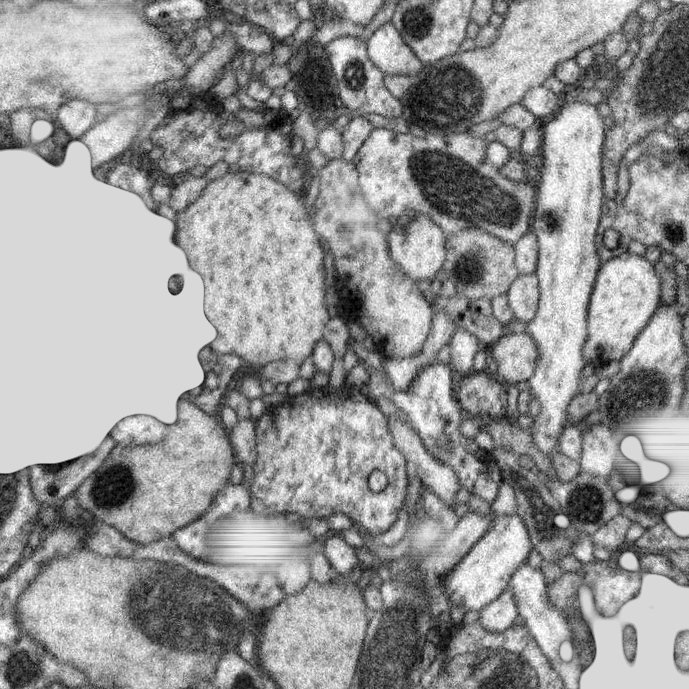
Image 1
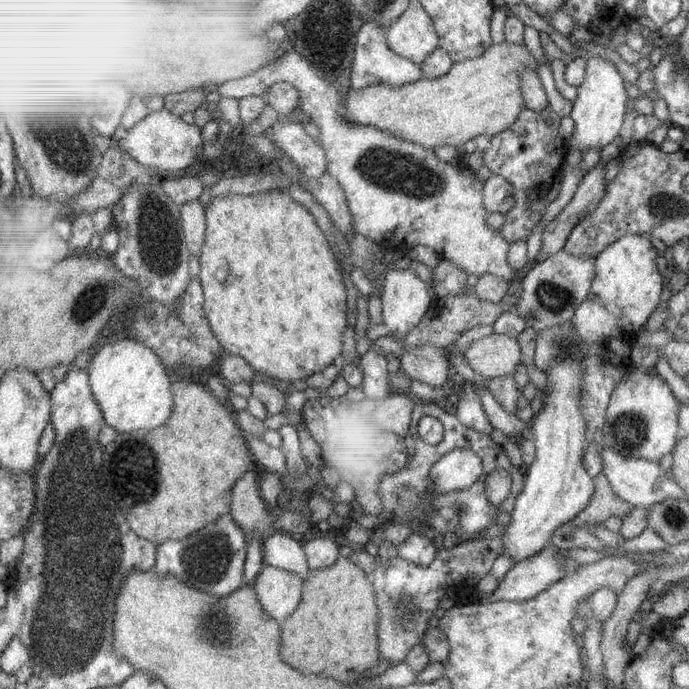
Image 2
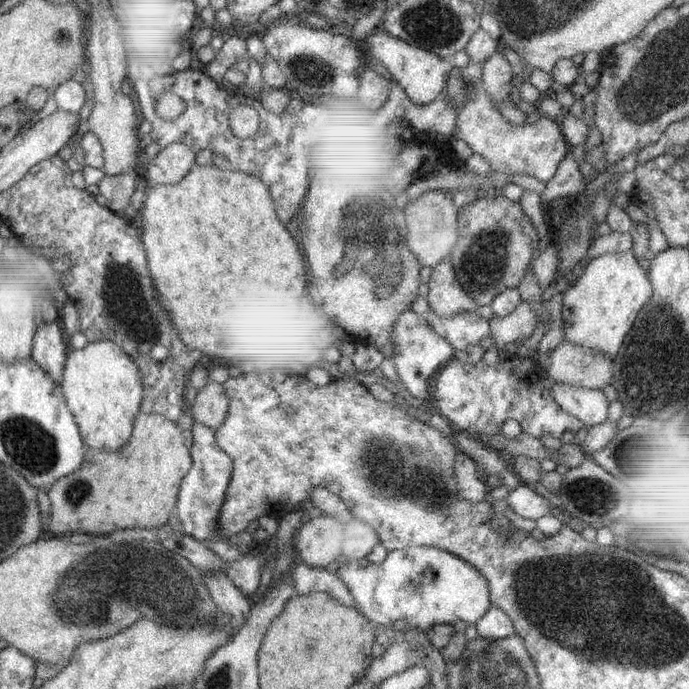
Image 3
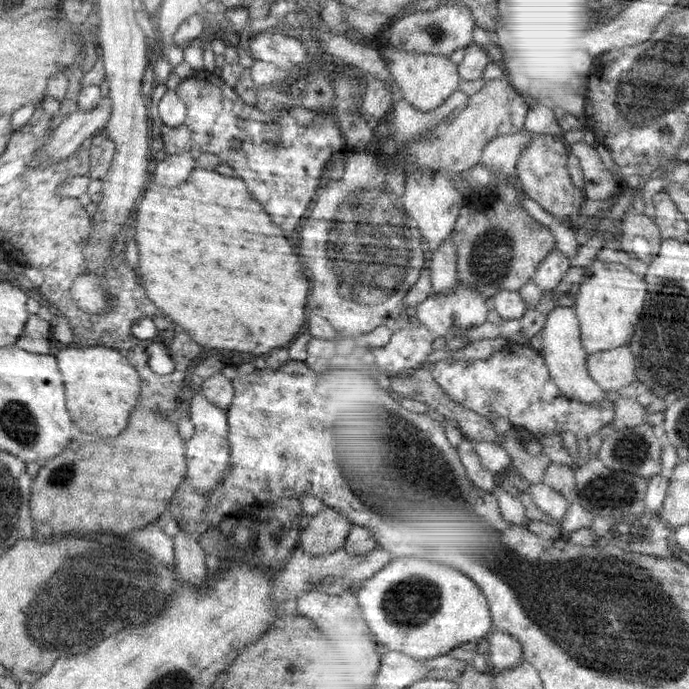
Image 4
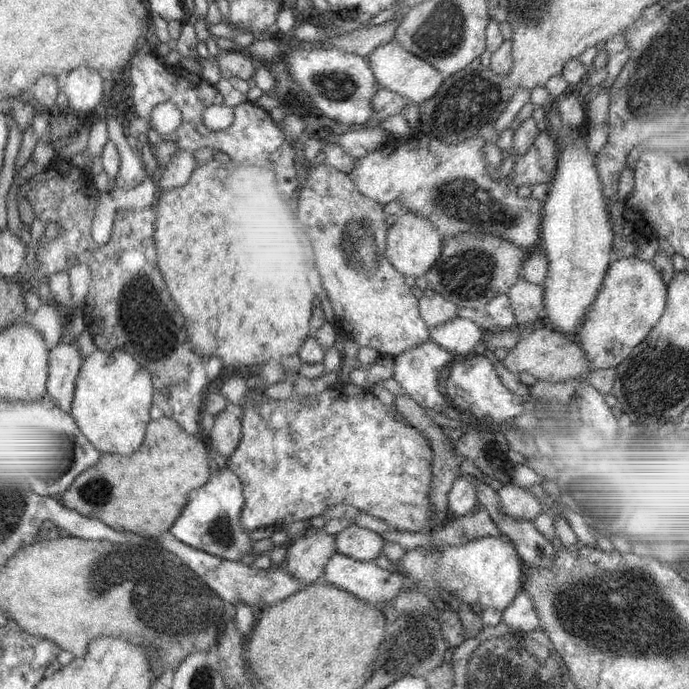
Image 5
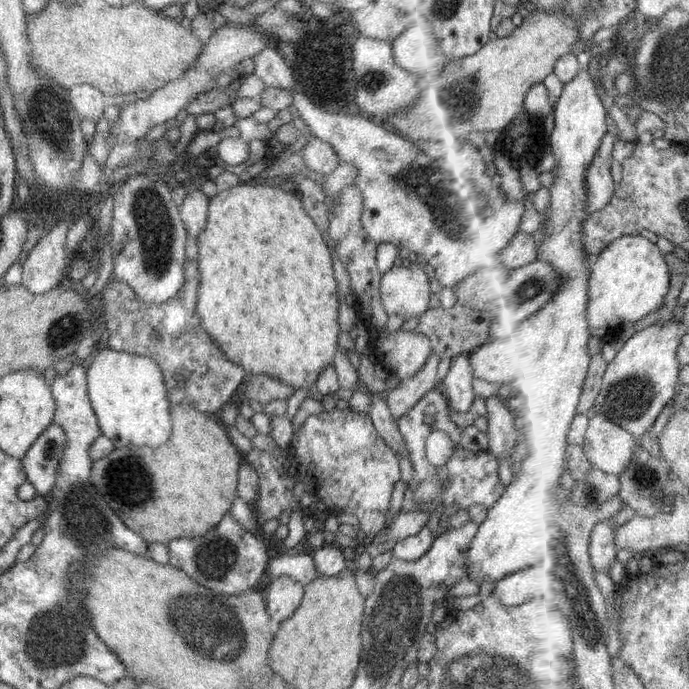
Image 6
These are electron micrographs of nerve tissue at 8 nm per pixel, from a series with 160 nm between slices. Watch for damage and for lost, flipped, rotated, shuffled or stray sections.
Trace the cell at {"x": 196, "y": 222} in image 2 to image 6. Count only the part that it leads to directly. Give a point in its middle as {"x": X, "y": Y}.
{"x": 193, "y": 209}

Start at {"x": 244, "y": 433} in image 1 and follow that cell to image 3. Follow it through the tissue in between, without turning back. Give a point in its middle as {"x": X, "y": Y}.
{"x": 209, "y": 407}

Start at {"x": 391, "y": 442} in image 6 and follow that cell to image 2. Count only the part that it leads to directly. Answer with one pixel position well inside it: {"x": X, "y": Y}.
{"x": 373, "y": 366}

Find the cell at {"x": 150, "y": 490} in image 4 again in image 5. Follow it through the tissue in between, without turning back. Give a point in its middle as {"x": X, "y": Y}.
{"x": 140, "y": 494}

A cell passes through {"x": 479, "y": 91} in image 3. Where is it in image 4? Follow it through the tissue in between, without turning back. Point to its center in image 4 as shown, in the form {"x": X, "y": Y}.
{"x": 541, "y": 168}

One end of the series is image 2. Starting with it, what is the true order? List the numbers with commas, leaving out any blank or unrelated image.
2, 6, 1, 5, 3, 4

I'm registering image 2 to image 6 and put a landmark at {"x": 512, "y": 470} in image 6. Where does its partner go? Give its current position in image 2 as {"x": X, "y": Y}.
{"x": 525, "y": 474}

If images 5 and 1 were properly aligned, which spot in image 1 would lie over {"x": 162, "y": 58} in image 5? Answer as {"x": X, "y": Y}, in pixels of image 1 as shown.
{"x": 166, "y": 78}

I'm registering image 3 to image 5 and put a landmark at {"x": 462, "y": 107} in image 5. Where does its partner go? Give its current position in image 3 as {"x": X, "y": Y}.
{"x": 456, "y": 93}

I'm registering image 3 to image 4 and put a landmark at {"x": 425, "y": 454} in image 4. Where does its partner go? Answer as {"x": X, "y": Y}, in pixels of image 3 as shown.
{"x": 429, "y": 457}

